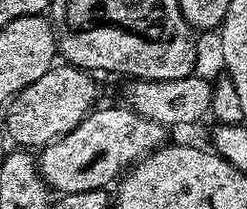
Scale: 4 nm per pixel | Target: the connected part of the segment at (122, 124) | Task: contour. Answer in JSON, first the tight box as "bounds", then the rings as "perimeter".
{"bounds":[38,106,166,193],"perimeter":[[[127,106],[97,107],[65,136],[48,144],[38,156],[41,176],[53,193],[89,192],[107,189],[121,179],[122,173],[145,154],[165,143],[166,129],[150,118],[142,118]]]}

